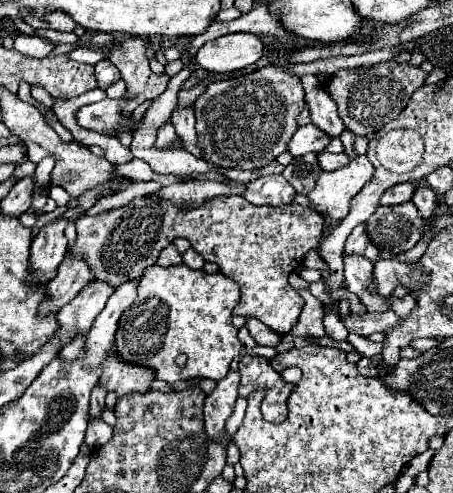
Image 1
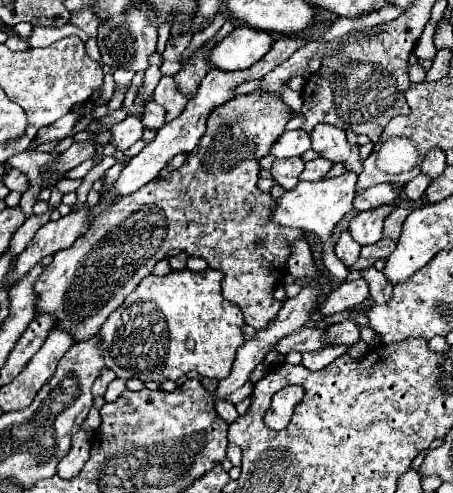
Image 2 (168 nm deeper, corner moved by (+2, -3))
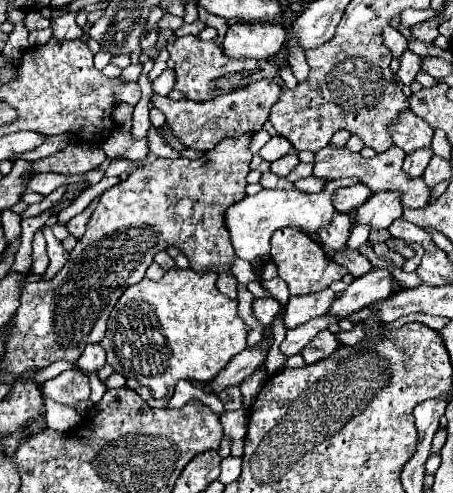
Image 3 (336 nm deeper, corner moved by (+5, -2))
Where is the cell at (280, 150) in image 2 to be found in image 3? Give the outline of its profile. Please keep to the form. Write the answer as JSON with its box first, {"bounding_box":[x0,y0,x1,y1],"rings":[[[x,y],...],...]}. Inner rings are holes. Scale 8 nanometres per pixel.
{"bounding_box":[260,137,294,161],"rings":[[[272,137],[262,149],[260,149],[260,157],[264,159],[264,161],[276,161],[276,159],[280,159],[282,155],[286,155],[286,153],[290,153],[290,151],[294,151],[294,147],[290,145],[290,141],[286,141],[284,137]]]}

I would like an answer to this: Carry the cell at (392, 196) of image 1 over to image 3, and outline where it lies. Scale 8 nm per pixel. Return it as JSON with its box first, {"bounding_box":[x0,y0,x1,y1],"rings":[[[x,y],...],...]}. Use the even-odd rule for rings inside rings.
{"bounding_box":[332,183,372,213],"rings":[[[362,183],[352,185],[352,187],[340,187],[340,189],[336,189],[336,193],[332,197],[334,209],[340,213],[350,213],[352,209],[360,207],[370,197],[370,193],[372,191],[366,189],[366,185],[362,185]]]}

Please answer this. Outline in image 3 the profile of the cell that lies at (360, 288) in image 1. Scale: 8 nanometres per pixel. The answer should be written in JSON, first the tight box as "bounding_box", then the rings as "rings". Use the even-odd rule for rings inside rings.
{"bounding_box":[318,213,350,249],"rings":[[[334,213],[330,225],[322,231],[318,231],[318,237],[322,241],[322,245],[330,247],[330,249],[340,249],[346,245],[348,237],[350,237],[350,219],[346,213]]]}

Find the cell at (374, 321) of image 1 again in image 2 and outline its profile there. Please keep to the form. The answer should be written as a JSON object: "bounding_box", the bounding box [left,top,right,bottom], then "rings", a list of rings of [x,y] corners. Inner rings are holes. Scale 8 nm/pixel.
{"bounding_box":[327,316,361,344],"rings":[[[351,316],[349,320],[337,322],[329,326],[329,342],[327,344],[357,344],[361,340],[361,324]]]}

